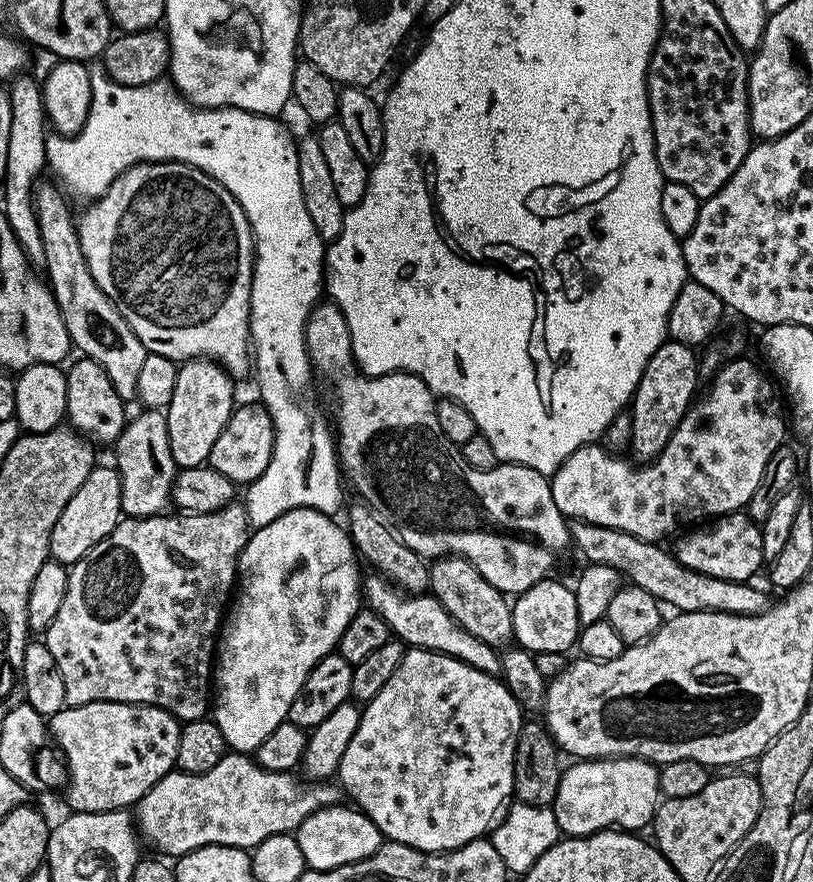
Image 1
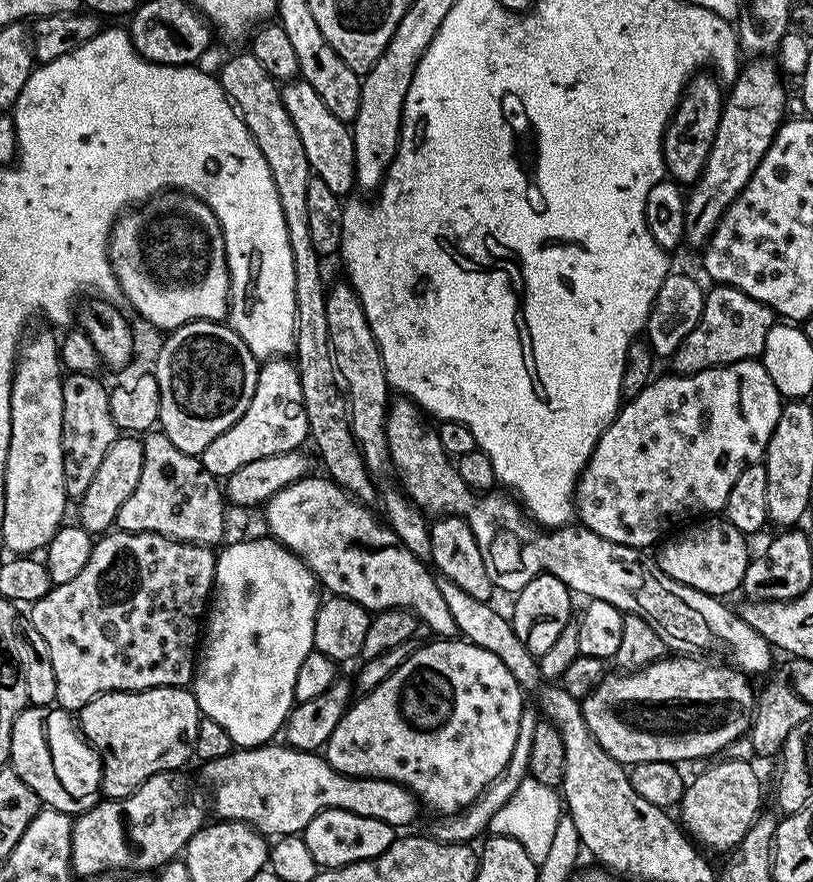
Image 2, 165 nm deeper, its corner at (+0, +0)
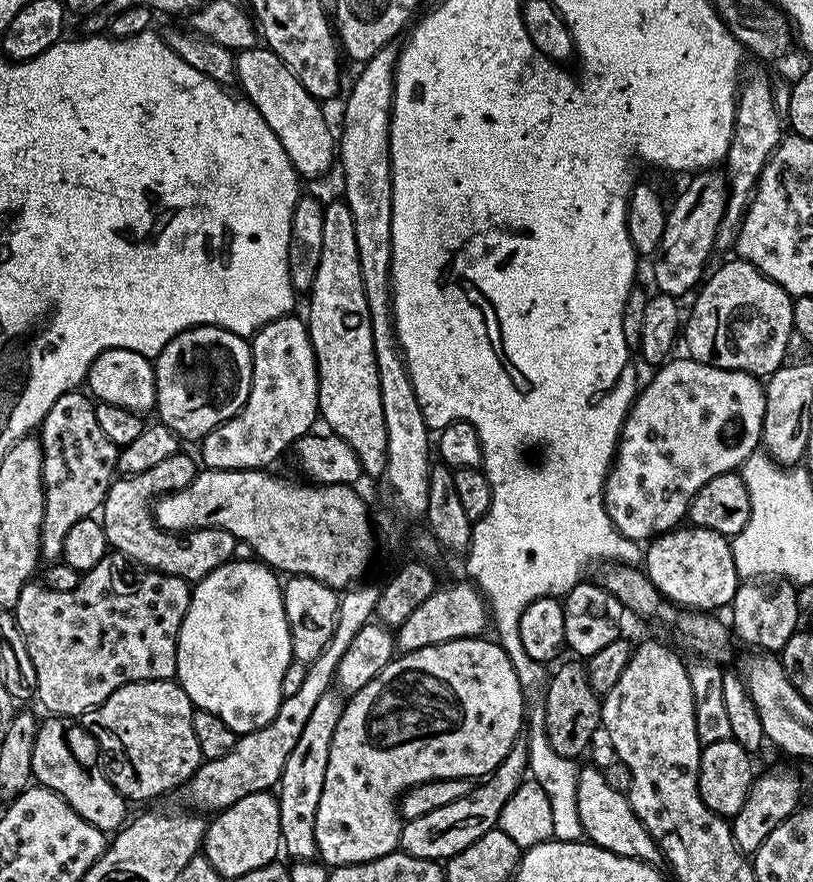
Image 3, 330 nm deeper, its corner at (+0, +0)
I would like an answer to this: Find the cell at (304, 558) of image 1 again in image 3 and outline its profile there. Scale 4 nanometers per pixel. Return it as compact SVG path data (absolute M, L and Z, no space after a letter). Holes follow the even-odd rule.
M233 558L228 563L218 566L218 570L206 574L206 578L195 581L192 588L190 606L186 610L186 618L182 618L182 626L178 630L176 674L174 680L175 683L179 684L180 689L192 699L193 705L196 708L206 710L210 714L218 714L218 718L222 718L222 722L226 722L226 726L230 726L230 730L243 734L266 726L276 717L280 709L280 702L284 699L284 695L282 694L282 674L286 674L286 670L294 661L292 659L292 635L290 634L290 626L288 625L286 610L284 609L284 590L281 577L259 559L240 559Z

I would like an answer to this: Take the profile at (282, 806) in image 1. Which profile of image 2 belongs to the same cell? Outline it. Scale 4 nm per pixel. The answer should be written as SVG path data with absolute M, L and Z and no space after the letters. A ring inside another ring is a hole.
M269 742L260 745L258 748L241 748L233 750L230 754L226 754L226 758L218 758L217 760L209 760L203 765L204 776L212 783L212 796L210 792L210 808L217 812L220 820L237 820L243 824L249 824L260 832L265 838L279 838L281 836L294 836L303 833L306 826L310 826L310 822L318 814L322 814L328 808L337 808L338 810L346 810L350 814L358 814L362 818L374 818L378 822L386 822L391 828L404 830L407 824L412 824L416 820L416 808L418 809L418 797L414 795L408 788L403 788L398 782L393 780L383 780L382 778L374 778L372 776L347 776L341 772L336 772L328 765L327 759L320 752L298 752L294 748L289 748L280 742Z

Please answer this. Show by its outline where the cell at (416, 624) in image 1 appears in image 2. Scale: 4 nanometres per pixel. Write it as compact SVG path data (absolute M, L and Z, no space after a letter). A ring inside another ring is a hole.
M309 474L303 480L278 490L278 494L274 494L267 504L263 505L262 519L271 539L286 545L295 556L299 556L316 576L317 581L323 587L325 584L329 588L327 591L331 595L350 598L372 614L384 612L388 608L405 608L416 615L417 621L423 627L425 624L433 632L433 637L455 637L457 630L454 626L454 614L450 614L450 606L446 606L442 590L438 590L433 569L425 561L410 554L410 550L403 548L399 542L393 542L391 527L387 523L379 524L371 507L355 500L332 480L323 475L316 475Z

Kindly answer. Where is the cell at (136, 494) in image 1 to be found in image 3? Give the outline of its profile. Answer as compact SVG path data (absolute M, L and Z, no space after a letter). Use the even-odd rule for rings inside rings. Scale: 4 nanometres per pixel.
M177 454L166 458L166 462L158 462L158 466L150 466L150 470L121 479L124 481L121 482L120 488L109 488L102 505L102 523L109 549L113 553L120 553L145 569L165 572L189 582L206 578L206 574L218 570L218 566L228 563L237 555L238 542L226 530L197 528L194 532L177 534L164 532L156 525L152 509L154 498L163 496L165 492L185 488L198 471L197 461L193 460L183 454Z

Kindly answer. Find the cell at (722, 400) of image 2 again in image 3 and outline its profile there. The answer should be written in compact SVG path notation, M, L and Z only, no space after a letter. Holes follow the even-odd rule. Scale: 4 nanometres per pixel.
M672 358L659 365L653 371L656 373L653 374L652 381L645 388L643 385L637 391L632 407L628 409L628 414L624 417L624 425L620 428L616 455L611 468L608 469L608 477L604 479L604 509L610 518L610 522L614 522L614 526L620 531L621 536L637 542L648 542L659 536L661 532L673 531L687 517L688 507L694 498L694 494L698 494L698 490L702 490L702 486L706 486L706 482L710 482L710 478L714 478L718 474L737 471L754 455L762 444L760 431L762 430L764 411L766 410L766 402L764 401L765 385L757 377L751 376L749 372L735 372L734 370L703 364L691 358L683 359L675 360L675 358Z

